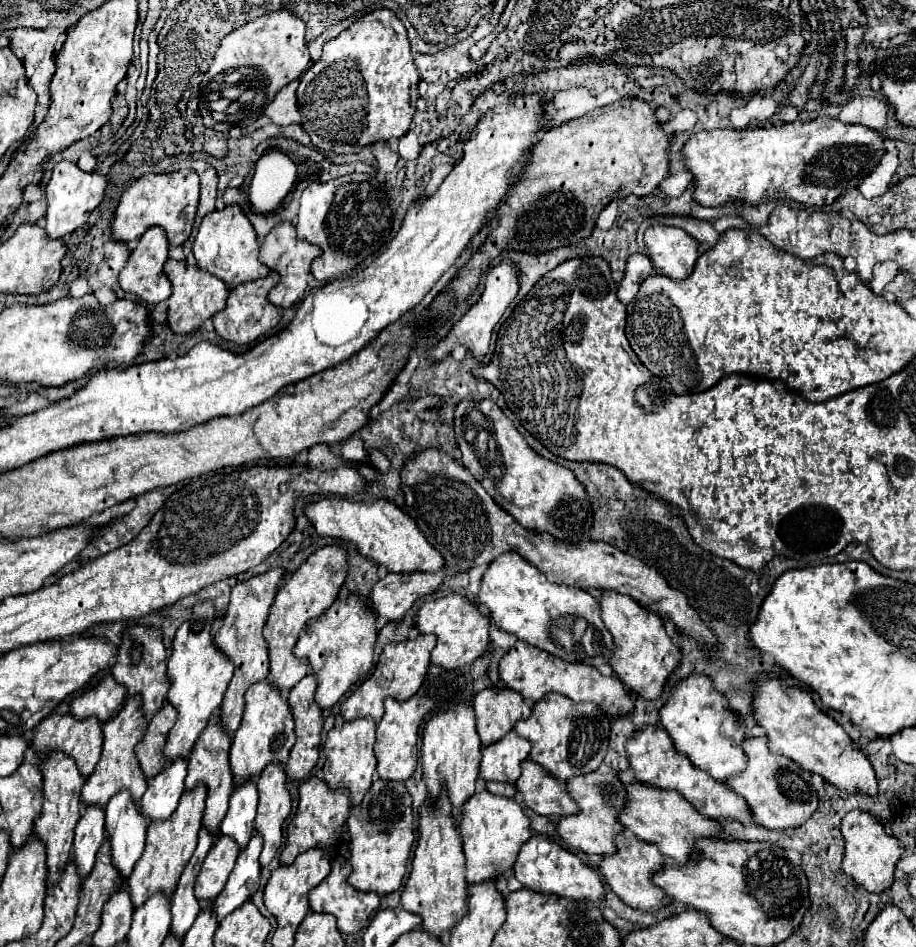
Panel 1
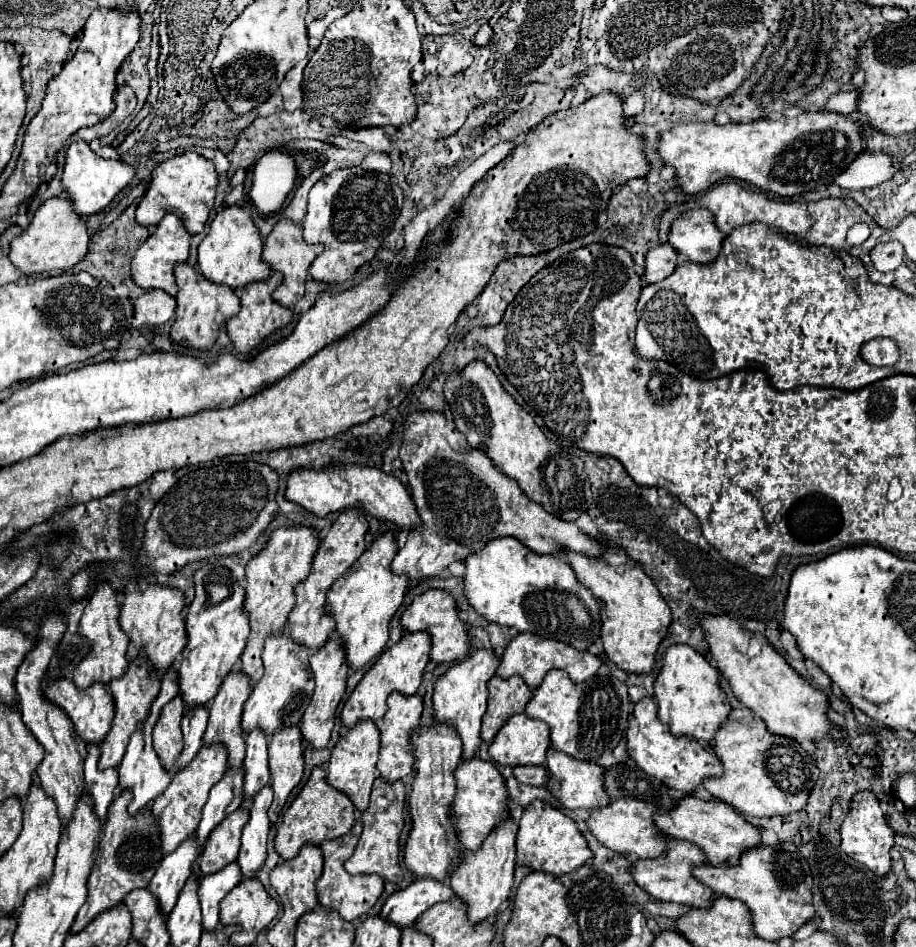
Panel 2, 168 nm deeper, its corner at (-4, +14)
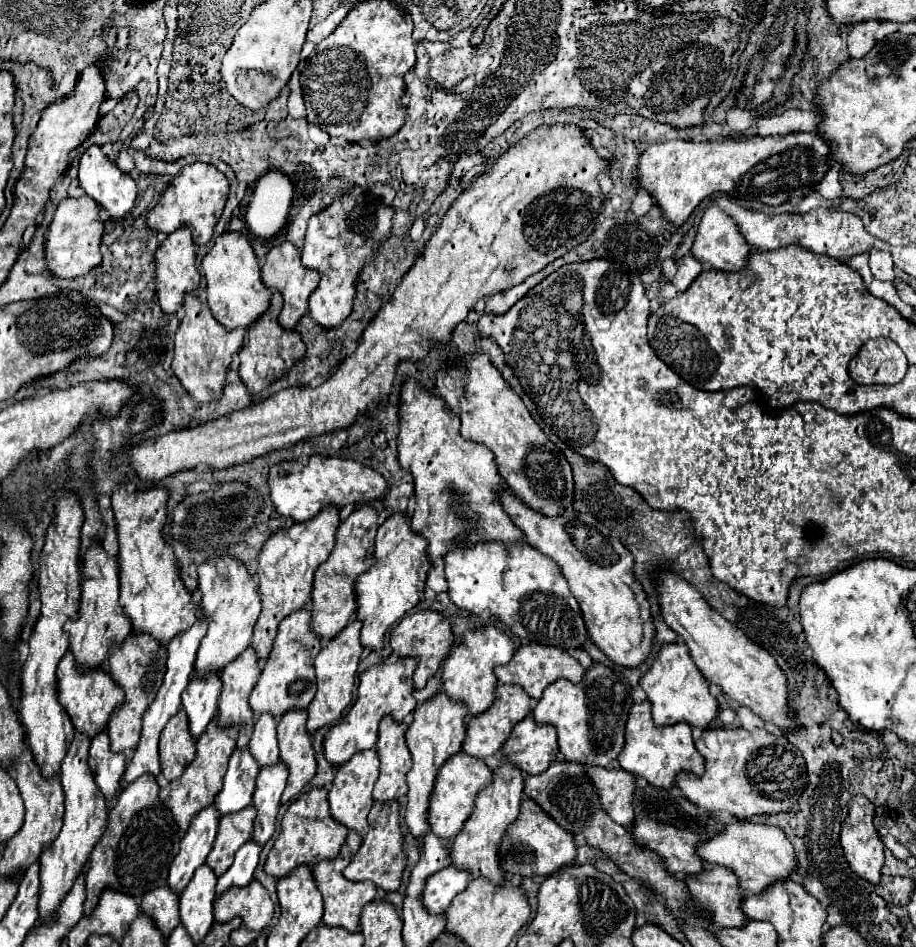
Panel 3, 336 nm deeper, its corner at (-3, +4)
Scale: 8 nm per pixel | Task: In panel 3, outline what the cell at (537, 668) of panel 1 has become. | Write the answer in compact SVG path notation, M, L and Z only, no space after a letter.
M528 643L522 645L516 653L514 659L506 665L496 665L494 667L494 675L498 679L498 683L512 683L512 685L520 685L530 697L540 699L542 691L558 681L558 679L568 679L572 683L580 683L584 677L584 667L572 657L568 655L564 649L560 647L548 647L548 645L538 645L538 643Z

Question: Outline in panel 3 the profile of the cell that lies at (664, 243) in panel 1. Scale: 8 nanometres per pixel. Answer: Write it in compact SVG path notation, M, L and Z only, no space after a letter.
M708 207L700 221L692 255L718 271L738 271L746 267L750 253L752 247L744 243L736 221L724 215L720 207Z

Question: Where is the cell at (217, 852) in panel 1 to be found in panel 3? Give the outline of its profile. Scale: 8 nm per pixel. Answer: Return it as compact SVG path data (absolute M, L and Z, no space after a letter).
M254 805L244 807L244 811L238 811L238 813L222 817L218 837L214 841L214 847L212 847L210 855L208 855L208 859L206 859L206 863L214 869L214 873L218 877L228 871L228 867L232 865L232 859L234 859L236 851L246 841L250 841L254 817L256 817Z

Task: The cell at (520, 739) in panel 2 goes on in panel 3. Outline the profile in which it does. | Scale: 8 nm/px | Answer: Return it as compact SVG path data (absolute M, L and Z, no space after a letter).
M528 715L520 723L516 723L502 751L526 775L540 775L556 759L558 753L556 727L538 725L534 717Z

